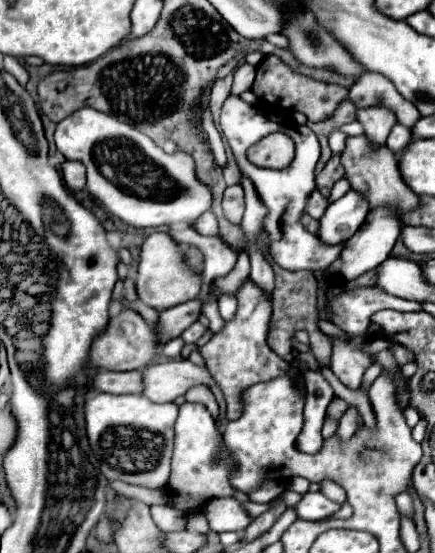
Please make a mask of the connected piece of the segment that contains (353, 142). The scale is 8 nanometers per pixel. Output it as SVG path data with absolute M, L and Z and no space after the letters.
M350 136L346 142L346 150L342 152L342 166L346 168L346 176L354 190L362 190L370 198L370 208L380 206L382 202L390 202L394 198L396 202L402 202L402 214L410 206L418 206L418 196L406 186L406 182L400 176L398 170L398 156L396 152L388 150L386 146L376 146L368 140L368 136Z

